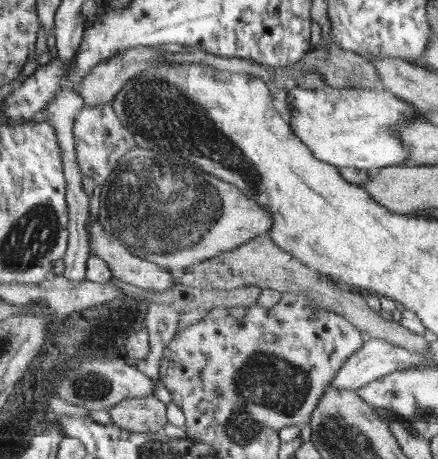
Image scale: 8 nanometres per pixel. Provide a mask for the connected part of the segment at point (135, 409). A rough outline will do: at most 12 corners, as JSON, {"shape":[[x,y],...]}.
{"shape":[[154,394],[120,401],[111,423],[142,433],[168,429],[167,405]]}

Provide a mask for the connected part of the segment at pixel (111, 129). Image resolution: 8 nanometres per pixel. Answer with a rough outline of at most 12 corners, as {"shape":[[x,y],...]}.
{"shape":[[113,106],[76,116],[75,158],[103,184],[137,147]]}

